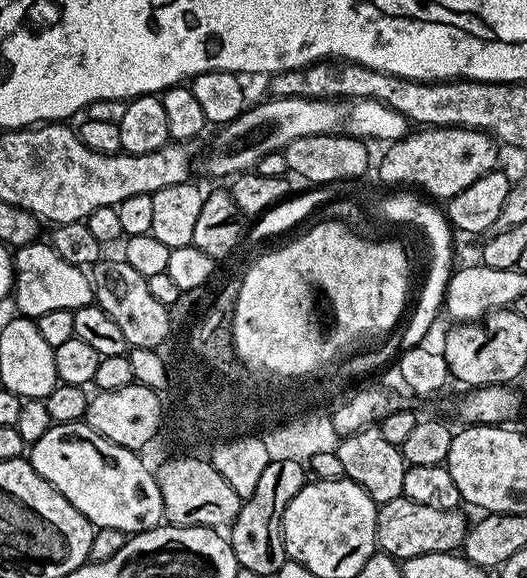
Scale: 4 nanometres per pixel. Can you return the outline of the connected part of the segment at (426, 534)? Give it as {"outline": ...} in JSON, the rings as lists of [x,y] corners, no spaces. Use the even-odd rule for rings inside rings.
{"outline":[[[403,495],[389,502],[378,505],[375,517],[375,542],[378,551],[392,556],[400,562],[417,558],[421,554],[455,552],[467,537],[469,520],[462,516],[462,511],[450,508],[437,510],[437,506],[421,506]]]}

